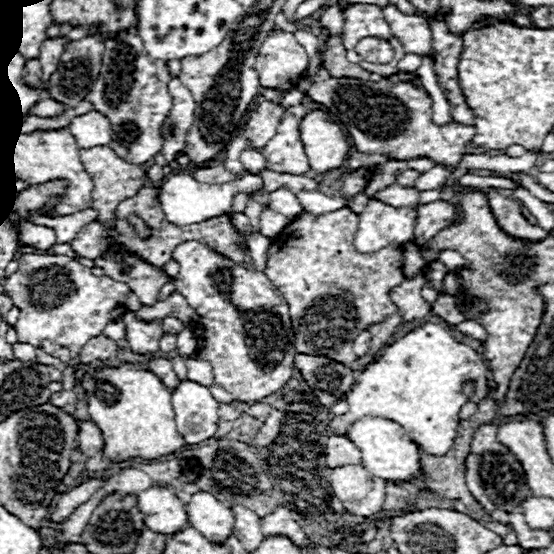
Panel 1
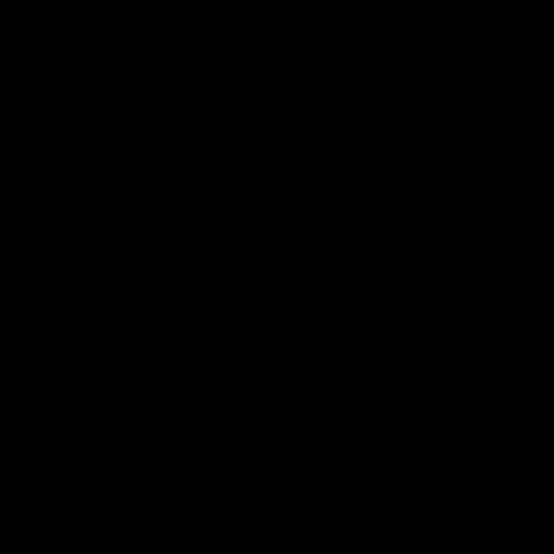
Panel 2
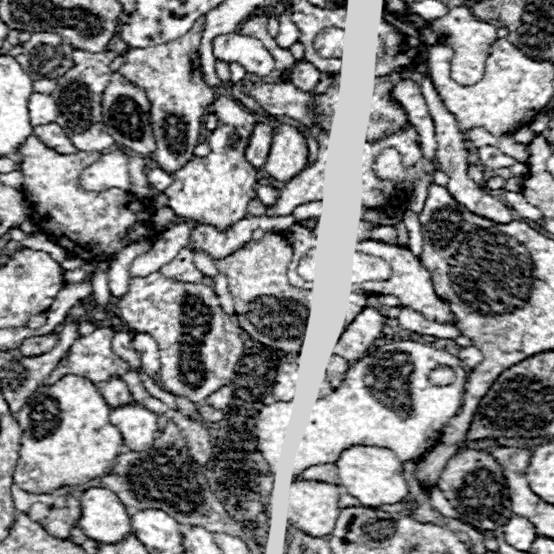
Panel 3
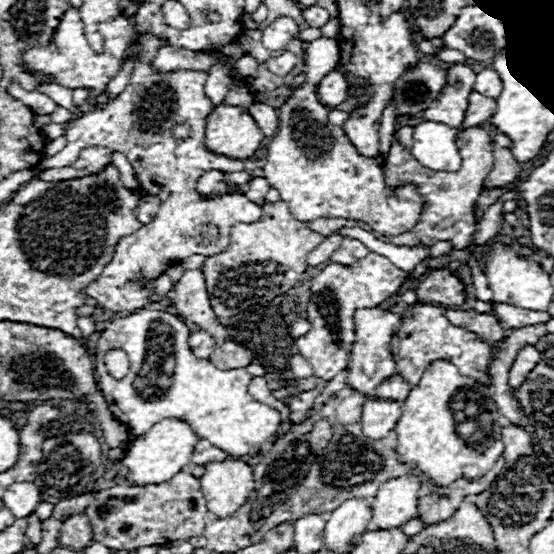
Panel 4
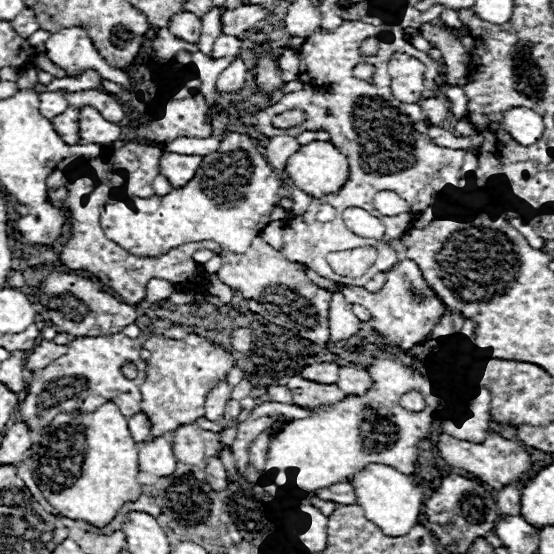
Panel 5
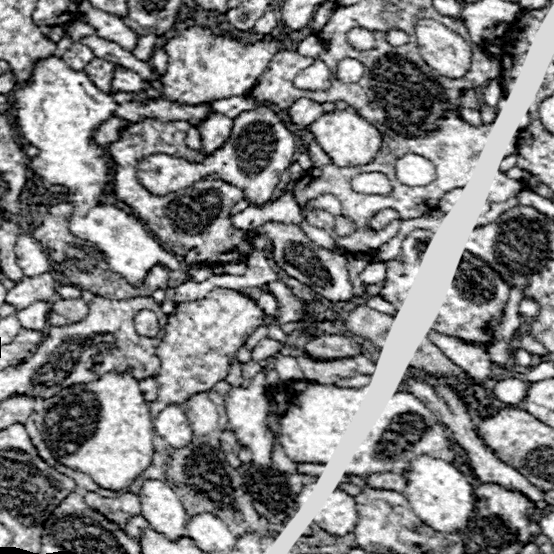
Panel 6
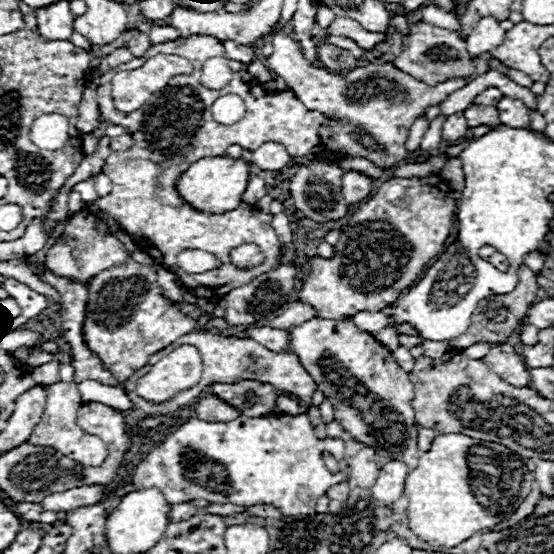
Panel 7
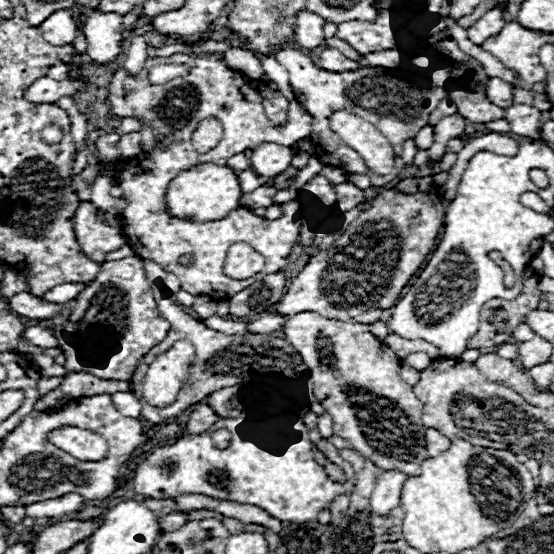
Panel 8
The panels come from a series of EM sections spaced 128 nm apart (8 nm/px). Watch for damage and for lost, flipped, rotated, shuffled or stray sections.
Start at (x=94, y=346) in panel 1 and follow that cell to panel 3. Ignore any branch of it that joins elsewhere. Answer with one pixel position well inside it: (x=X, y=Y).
(x=33, y=346)

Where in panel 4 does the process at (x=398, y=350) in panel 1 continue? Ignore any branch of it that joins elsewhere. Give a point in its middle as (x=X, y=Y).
(x=164, y=380)

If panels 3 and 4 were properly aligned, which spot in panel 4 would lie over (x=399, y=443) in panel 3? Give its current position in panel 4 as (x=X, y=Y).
(x=148, y=410)

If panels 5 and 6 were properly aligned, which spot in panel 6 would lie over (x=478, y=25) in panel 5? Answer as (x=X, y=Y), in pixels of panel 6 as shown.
(x=516, y=1)

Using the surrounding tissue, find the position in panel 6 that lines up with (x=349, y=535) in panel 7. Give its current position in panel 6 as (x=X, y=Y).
(x=216, y=495)

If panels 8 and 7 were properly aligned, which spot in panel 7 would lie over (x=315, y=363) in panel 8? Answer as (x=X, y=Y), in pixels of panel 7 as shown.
(x=315, y=363)

